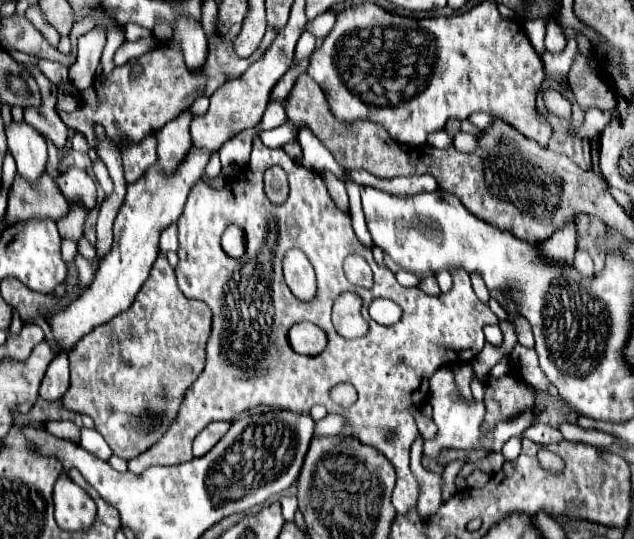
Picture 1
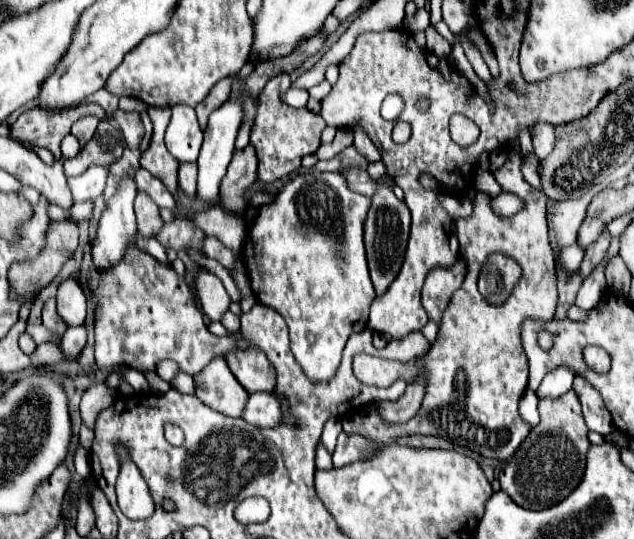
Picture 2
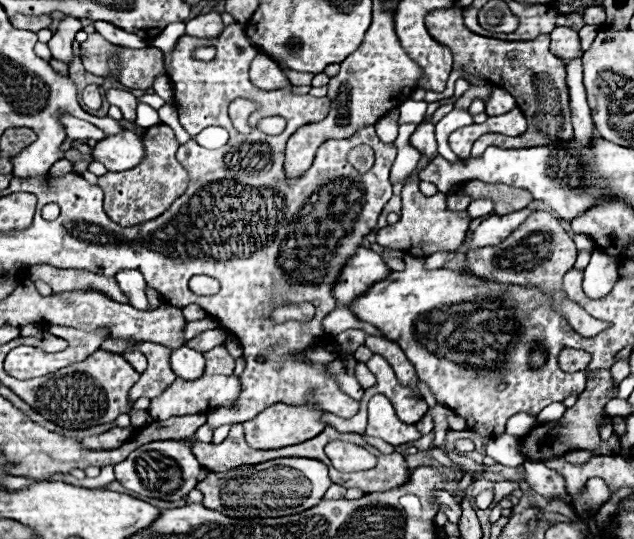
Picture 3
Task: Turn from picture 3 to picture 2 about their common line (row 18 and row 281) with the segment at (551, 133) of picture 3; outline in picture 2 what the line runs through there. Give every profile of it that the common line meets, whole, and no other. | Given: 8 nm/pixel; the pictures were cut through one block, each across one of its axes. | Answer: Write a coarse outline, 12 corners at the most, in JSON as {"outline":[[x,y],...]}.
{"outline":[[466,260],[434,268],[422,288],[422,306],[440,328],[452,294],[462,286]]}

